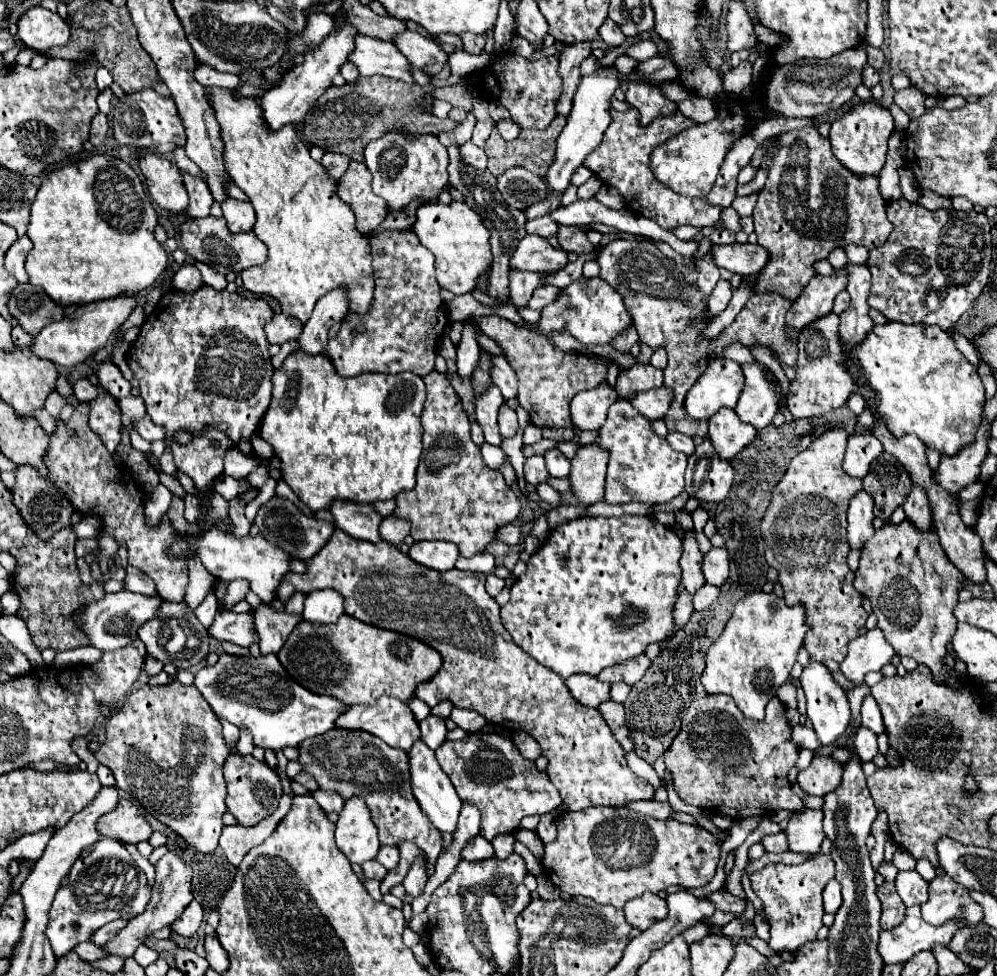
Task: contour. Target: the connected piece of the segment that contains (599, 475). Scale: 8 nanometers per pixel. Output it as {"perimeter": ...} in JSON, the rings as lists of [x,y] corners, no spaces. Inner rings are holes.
{"perimeter":[[[595,444],[581,446],[577,454],[571,458],[571,472],[569,472],[571,492],[581,504],[591,506],[603,500],[605,468],[607,468],[607,454]]]}

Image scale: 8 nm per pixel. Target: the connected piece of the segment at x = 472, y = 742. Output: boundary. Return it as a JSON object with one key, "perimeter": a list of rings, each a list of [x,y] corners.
{"perimeter":[[[471,734],[459,742],[445,742],[435,750],[435,756],[451,778],[459,798],[479,808],[481,836],[489,842],[499,834],[515,834],[525,816],[545,814],[561,804],[561,796],[547,774],[537,770],[533,760],[523,758],[507,736]]]}

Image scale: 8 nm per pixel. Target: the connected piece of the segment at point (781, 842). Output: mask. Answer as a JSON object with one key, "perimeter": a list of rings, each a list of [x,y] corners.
{"perimeter":[[[779,832],[775,836],[763,836],[761,844],[763,844],[765,852],[777,852],[777,854],[781,854],[781,852],[785,852],[785,834]]]}

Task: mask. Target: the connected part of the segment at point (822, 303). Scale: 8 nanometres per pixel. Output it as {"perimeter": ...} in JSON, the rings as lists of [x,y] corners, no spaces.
{"perimeter":[[[845,266],[835,270],[831,276],[815,276],[811,282],[805,286],[801,296],[793,302],[787,322],[795,330],[801,330],[809,322],[817,320],[819,316],[825,316],[833,308],[835,296],[847,288],[847,270]]]}

